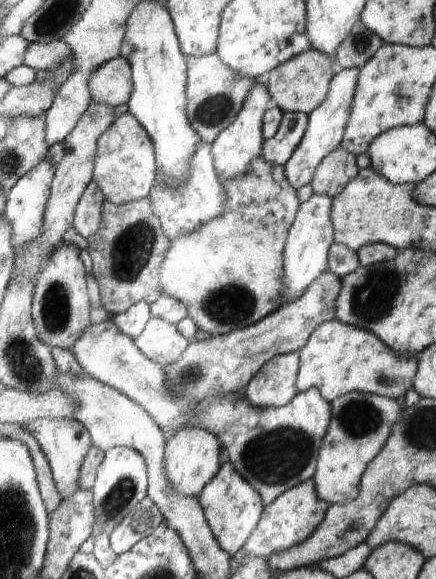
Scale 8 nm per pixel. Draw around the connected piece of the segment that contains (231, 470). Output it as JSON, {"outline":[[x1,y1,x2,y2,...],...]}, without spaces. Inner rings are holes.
{"outline":[[226,458,214,480,203,489,197,499,202,506,211,530,214,532,215,538,231,556,243,548,248,538,258,528,259,521,262,520,264,509,262,496,235,469,235,465]]}

